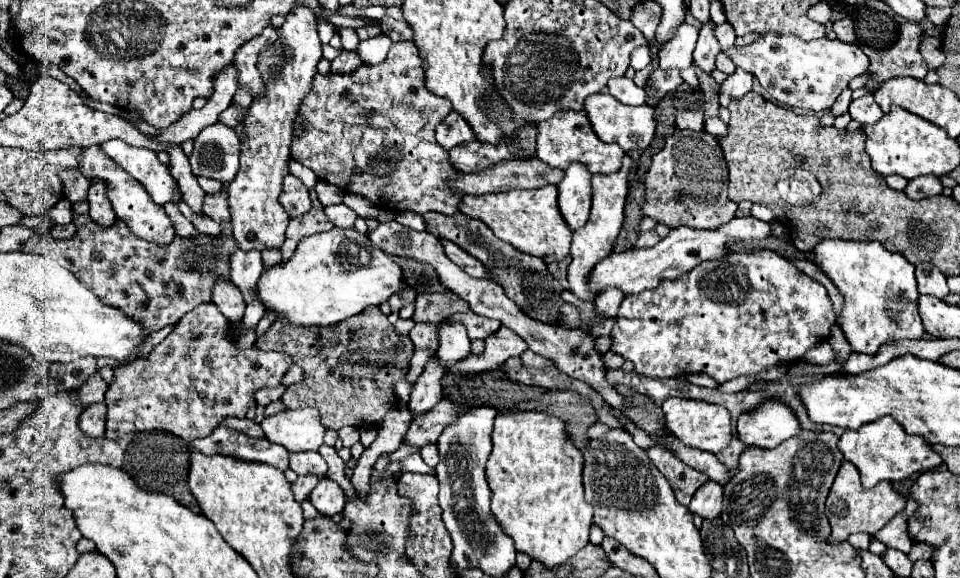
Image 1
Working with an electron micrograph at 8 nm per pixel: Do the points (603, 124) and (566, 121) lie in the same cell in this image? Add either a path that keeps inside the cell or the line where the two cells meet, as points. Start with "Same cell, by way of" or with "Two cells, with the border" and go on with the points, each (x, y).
Two cells, with the border (583, 110), (586, 112), (588, 120), (590, 120), (594, 134), (605, 143), (618, 144), (625, 153)

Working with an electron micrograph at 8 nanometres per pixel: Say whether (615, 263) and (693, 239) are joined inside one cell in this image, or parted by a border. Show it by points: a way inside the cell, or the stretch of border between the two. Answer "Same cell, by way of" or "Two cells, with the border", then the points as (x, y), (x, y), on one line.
Same cell, by way of (668, 258)

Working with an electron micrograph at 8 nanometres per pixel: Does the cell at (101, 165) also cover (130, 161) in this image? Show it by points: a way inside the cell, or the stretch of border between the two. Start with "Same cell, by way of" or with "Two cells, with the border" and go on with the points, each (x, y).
Two cells, with the border (101, 145), (101, 149), (119, 167), (122, 167), (134, 180), (142, 184), (156, 204), (164, 206)

